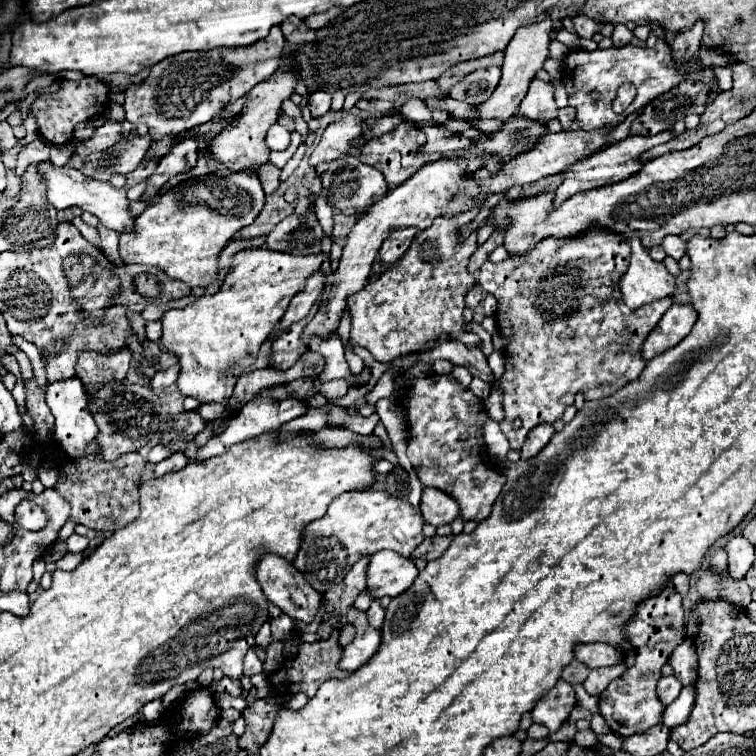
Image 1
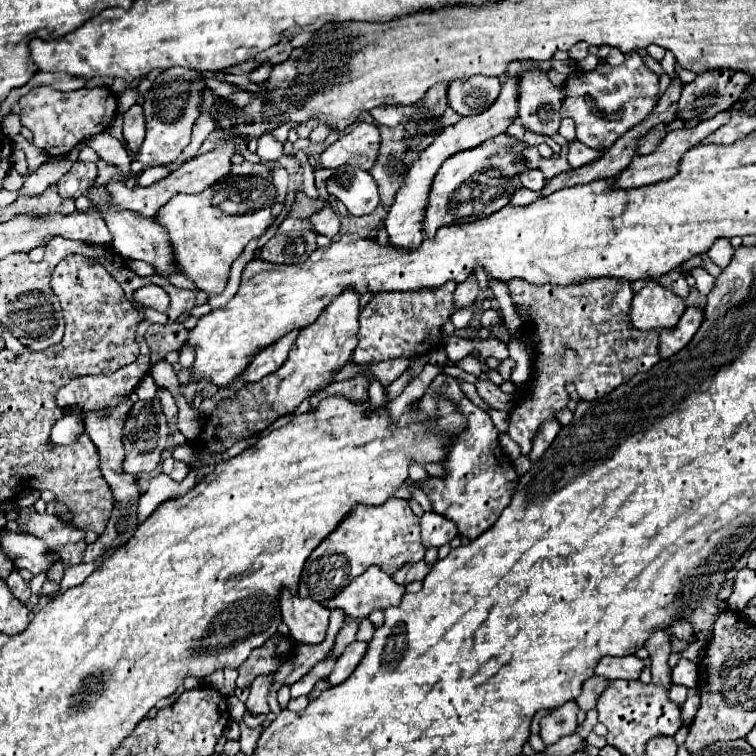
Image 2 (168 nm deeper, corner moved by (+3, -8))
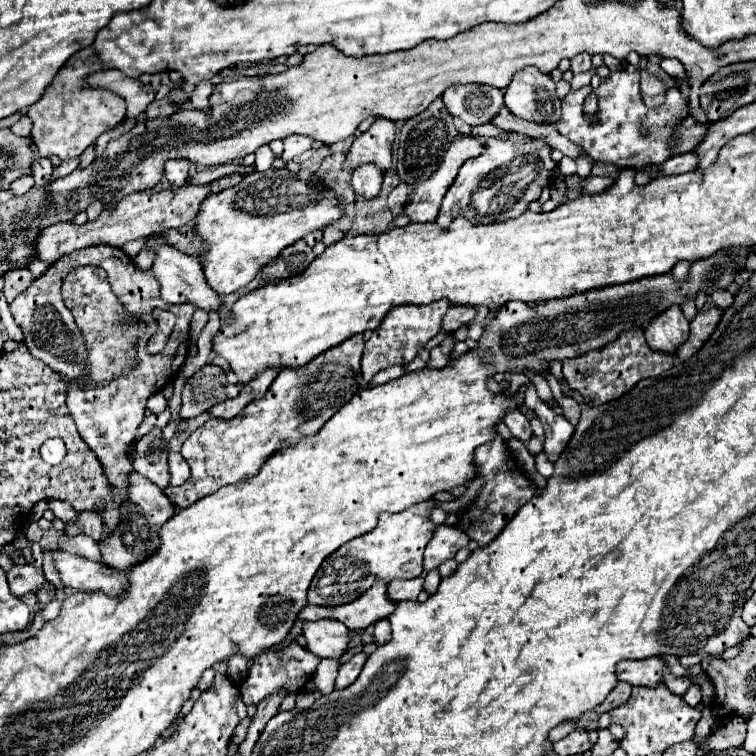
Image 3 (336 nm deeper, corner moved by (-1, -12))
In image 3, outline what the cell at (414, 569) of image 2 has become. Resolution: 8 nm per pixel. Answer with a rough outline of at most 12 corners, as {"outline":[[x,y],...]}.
{"outline":[[423,578],[393,580],[387,586],[391,602],[417,600]]}

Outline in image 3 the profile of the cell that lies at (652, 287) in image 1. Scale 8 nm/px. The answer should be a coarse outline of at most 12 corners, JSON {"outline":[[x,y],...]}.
{"outline":[[681,308],[645,328],[655,352],[675,354],[689,338]]}

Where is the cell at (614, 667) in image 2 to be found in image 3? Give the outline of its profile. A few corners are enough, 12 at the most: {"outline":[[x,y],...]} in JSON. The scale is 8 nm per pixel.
{"outline":[[663,658],[623,660],[617,676],[633,686],[663,684]]}

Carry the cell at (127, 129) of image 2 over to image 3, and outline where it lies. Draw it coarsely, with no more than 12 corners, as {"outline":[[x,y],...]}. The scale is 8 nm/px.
{"outline":[[153,100],[147,118],[167,118],[177,108],[171,100]]}

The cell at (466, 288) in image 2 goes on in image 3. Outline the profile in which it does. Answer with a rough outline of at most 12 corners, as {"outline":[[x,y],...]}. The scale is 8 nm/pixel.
{"outline":[[449,308],[441,330],[453,334],[475,318],[475,308]]}

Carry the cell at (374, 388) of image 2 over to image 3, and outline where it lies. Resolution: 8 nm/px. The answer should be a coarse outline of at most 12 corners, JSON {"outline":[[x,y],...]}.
{"outline":[[403,366],[379,372],[371,382],[387,384],[407,374]]}

